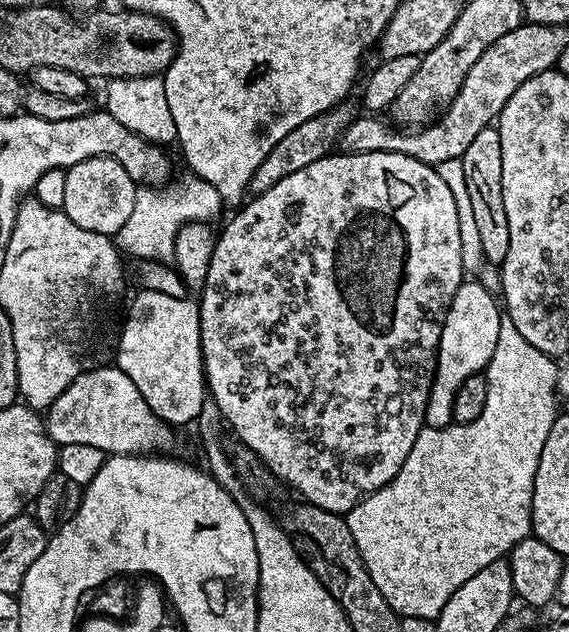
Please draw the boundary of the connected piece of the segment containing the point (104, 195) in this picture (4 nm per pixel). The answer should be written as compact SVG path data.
M88 158L65 170L67 185L63 191L61 209L79 228L87 228L87 232L99 232L114 236L130 219L135 205L138 183L127 176L127 168L114 158Z

